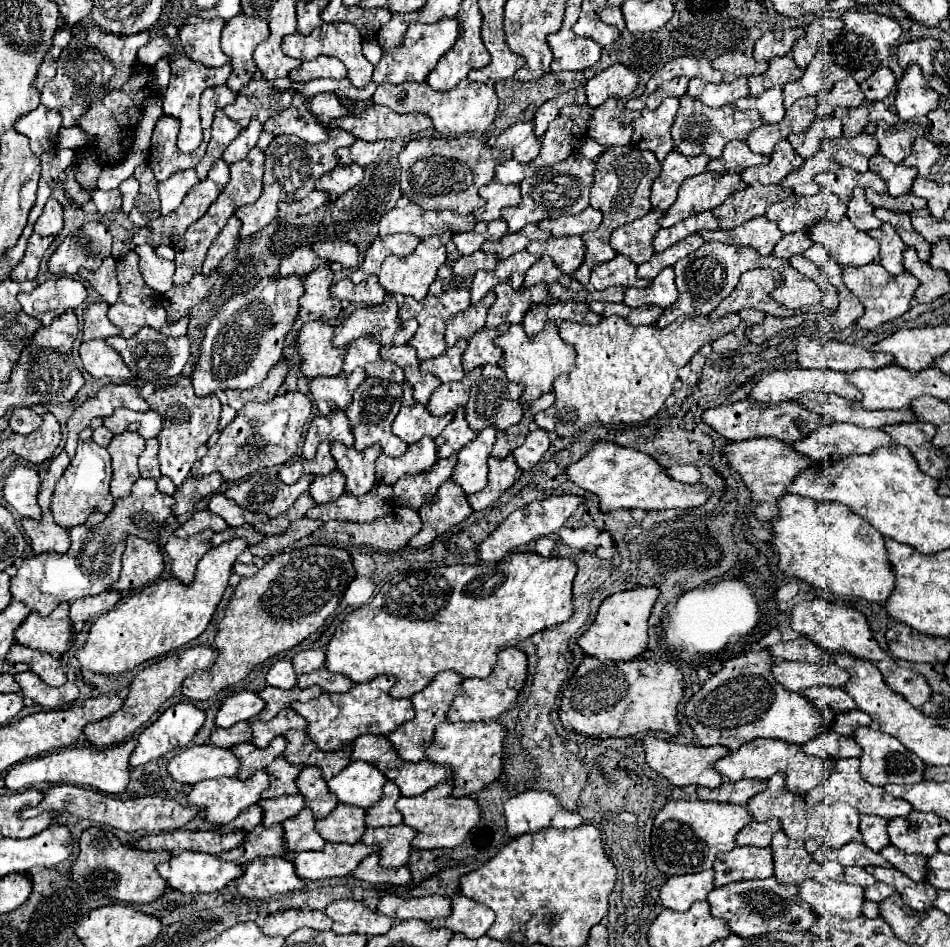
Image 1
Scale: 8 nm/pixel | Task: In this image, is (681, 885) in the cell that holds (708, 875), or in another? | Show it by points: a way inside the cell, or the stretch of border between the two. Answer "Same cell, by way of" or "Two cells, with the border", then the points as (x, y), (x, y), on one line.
Same cell, by way of (683, 883)

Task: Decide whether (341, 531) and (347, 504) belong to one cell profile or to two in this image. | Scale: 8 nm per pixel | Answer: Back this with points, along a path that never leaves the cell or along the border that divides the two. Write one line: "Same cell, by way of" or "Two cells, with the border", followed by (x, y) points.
Two cells, with the border (321, 523), (329, 522), (330, 520), (368, 523), (383, 518), (385, 517), (385, 515), (390, 513)

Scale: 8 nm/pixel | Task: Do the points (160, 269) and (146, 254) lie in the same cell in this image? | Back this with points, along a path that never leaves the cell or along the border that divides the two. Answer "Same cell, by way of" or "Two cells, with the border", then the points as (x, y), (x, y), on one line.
Same cell, by way of (152, 263)

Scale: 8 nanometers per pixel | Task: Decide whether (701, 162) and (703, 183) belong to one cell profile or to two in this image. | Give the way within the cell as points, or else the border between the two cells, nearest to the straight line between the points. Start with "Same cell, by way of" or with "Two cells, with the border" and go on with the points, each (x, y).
Two cells, with the border (664, 213), (676, 202), (678, 190), (688, 178), (707, 171)

